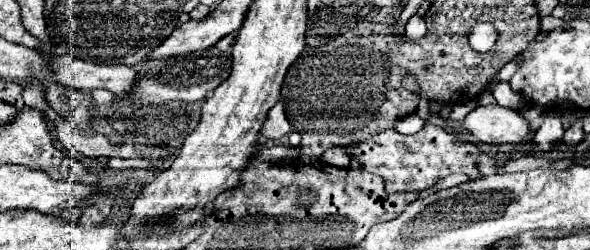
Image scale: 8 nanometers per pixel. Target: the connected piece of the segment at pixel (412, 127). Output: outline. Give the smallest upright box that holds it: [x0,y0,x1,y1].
[394,114,424,134]

